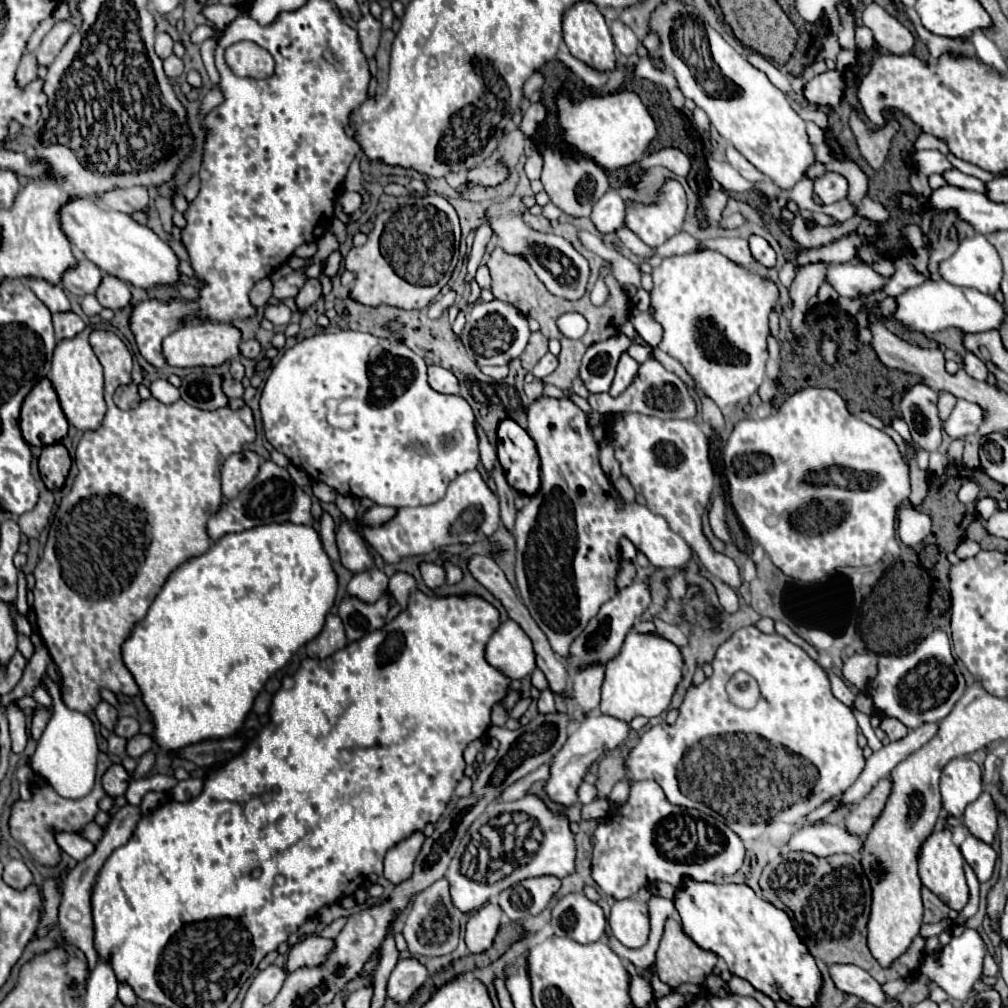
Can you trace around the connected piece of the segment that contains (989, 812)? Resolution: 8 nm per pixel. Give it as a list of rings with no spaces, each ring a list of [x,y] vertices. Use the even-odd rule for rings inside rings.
[[[981,793],[977,801],[967,805],[963,813],[963,825],[977,839],[985,843],[993,843],[997,835],[997,811],[989,793]]]

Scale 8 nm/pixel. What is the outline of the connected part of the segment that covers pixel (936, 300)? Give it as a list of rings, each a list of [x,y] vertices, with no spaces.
[[[925,281],[919,287],[913,287],[897,297],[897,313],[895,321],[901,321],[907,329],[919,333],[941,331],[947,327],[957,327],[965,333],[979,333],[989,329],[999,329],[1005,321],[1007,313],[1003,303],[999,303],[993,295],[979,293],[977,289],[965,289],[949,285],[947,281]]]

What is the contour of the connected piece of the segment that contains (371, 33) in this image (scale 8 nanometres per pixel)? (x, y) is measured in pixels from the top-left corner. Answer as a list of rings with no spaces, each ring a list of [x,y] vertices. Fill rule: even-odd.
[[[369,13],[357,23],[357,35],[361,49],[367,59],[371,59],[379,47],[379,37],[381,37],[381,23],[373,19]]]

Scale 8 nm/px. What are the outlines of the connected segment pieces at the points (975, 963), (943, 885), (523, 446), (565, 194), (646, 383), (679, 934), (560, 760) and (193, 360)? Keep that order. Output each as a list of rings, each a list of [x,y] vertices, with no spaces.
[[[965,927],[961,935],[953,935],[951,941],[943,947],[943,955],[939,957],[939,961],[933,961],[931,957],[925,957],[921,963],[921,973],[931,979],[933,983],[937,983],[939,987],[943,987],[949,997],[953,997],[955,1001],[965,1001],[973,989],[973,985],[979,981],[981,973],[983,973],[983,957],[987,955],[987,943],[985,939],[975,931]]]
[[[941,829],[941,831],[933,831],[927,841],[923,841],[921,849],[919,849],[919,877],[921,883],[925,887],[929,887],[945,905],[949,905],[951,909],[961,911],[965,907],[965,903],[969,901],[969,887],[965,881],[965,871],[963,871],[963,855],[959,851],[959,847],[951,841],[951,831],[949,829]]]
[[[513,419],[499,423],[497,453],[511,487],[529,495],[539,491],[539,453],[535,441]]]
[[[545,149],[543,153],[543,173],[541,183],[545,187],[545,193],[549,195],[551,203],[555,203],[565,215],[571,217],[589,217],[595,201],[607,193],[609,183],[605,171],[593,163],[591,159],[577,159],[577,157],[565,157],[555,149]]]
[[[649,357],[645,363],[639,365],[635,381],[619,395],[611,397],[609,393],[591,393],[589,405],[593,411],[605,415],[607,411],[631,411],[631,413],[645,413],[655,415],[661,419],[693,419],[697,415],[697,403],[691,397],[687,385],[671,371],[667,371],[657,359]]]
[[[669,917],[665,921],[665,933],[657,949],[657,975],[663,983],[677,989],[681,983],[699,983],[689,975],[691,967],[699,967],[705,975],[711,975],[717,963],[717,955],[697,947],[681,929],[679,919]]]
[[[591,713],[587,715],[587,719],[579,725],[579,729],[575,729],[571,733],[571,737],[567,739],[567,743],[563,745],[563,749],[553,757],[551,761],[551,777],[547,781],[547,795],[561,807],[569,807],[577,801],[577,787],[581,785],[583,775],[587,773],[587,767],[605,751],[605,749],[615,749],[619,747],[627,735],[629,735],[631,727],[625,721],[619,721],[617,717],[607,717],[603,713]]]
[[[207,321],[199,325],[185,325],[171,333],[163,341],[163,355],[173,367],[217,367],[229,361],[231,357],[239,357],[239,343],[241,331],[235,325]]]

